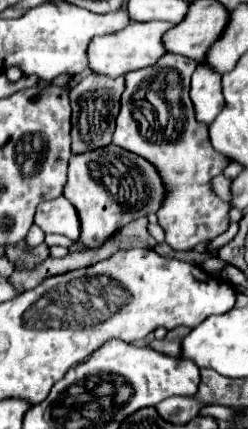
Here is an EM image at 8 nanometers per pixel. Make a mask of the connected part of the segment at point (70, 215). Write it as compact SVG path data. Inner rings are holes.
M58 196L54 200L42 202L36 210L34 222L46 232L46 234L64 234L70 240L80 238L80 220L76 208L64 198Z

